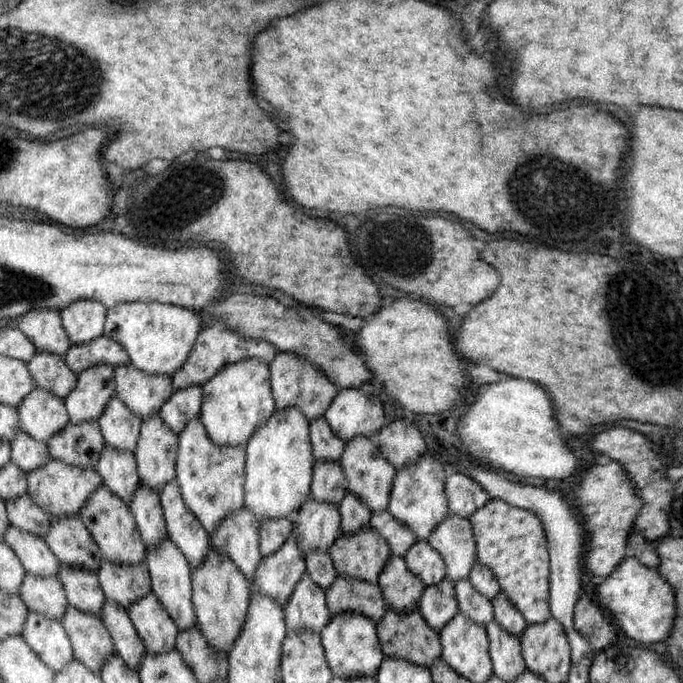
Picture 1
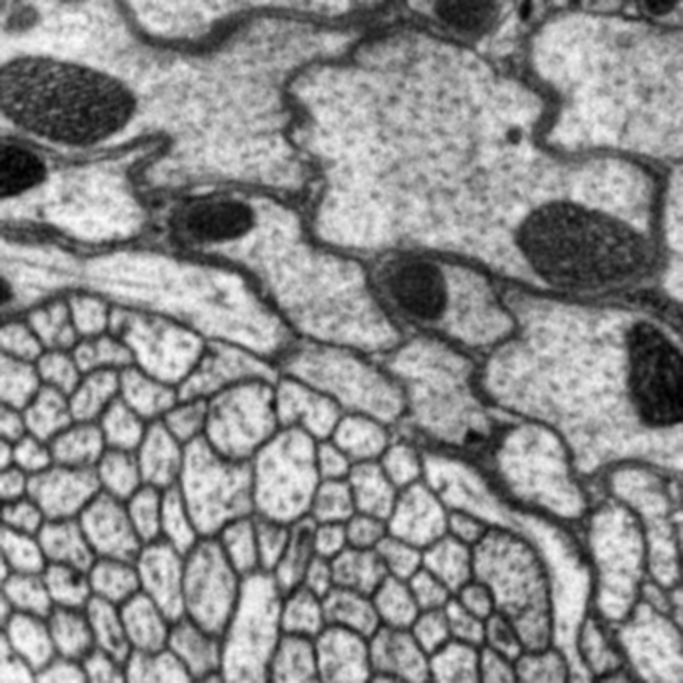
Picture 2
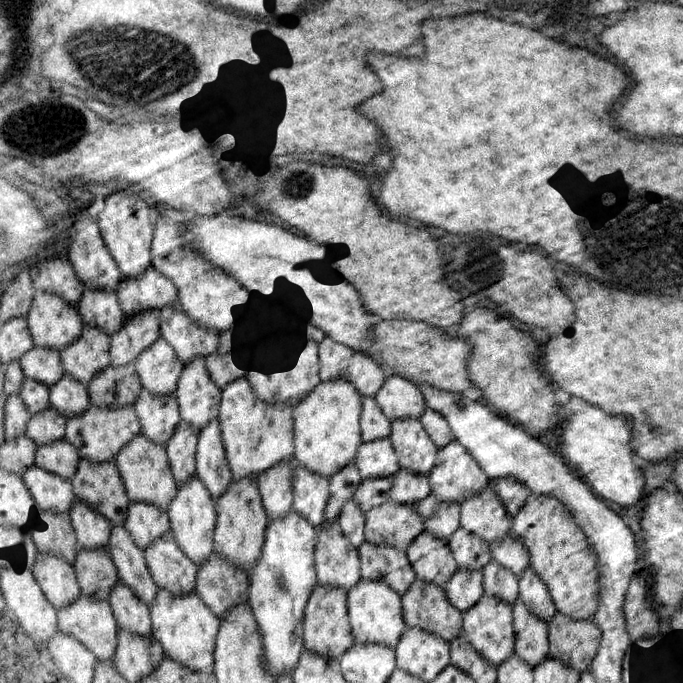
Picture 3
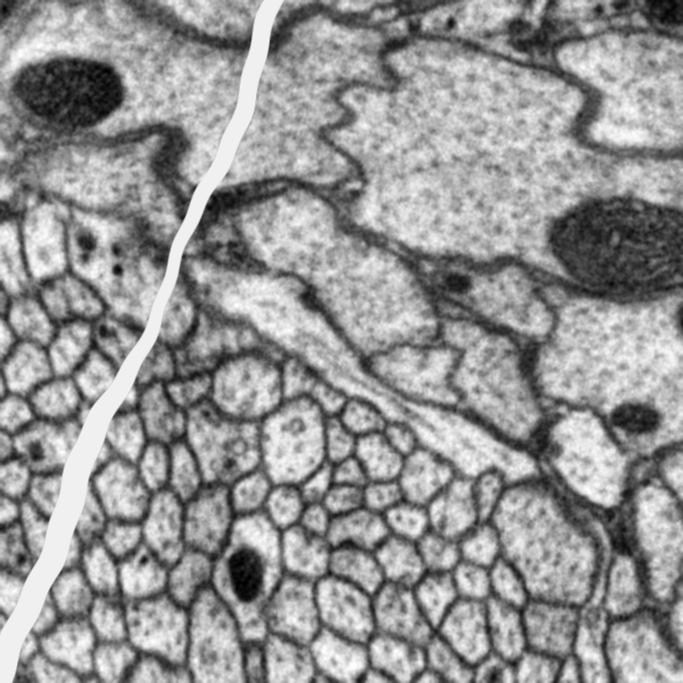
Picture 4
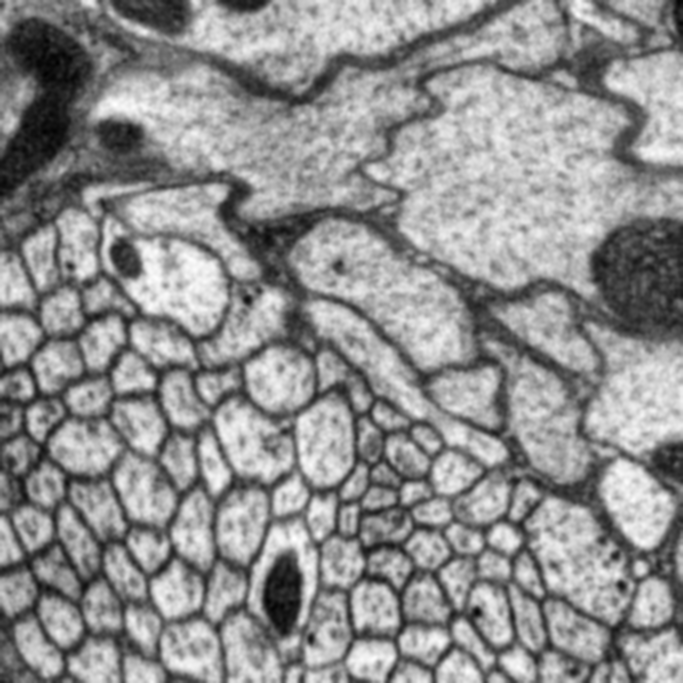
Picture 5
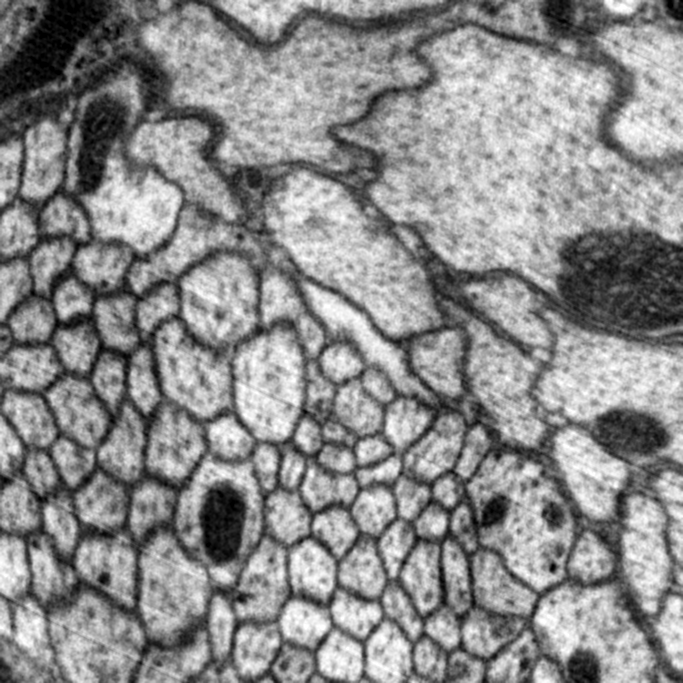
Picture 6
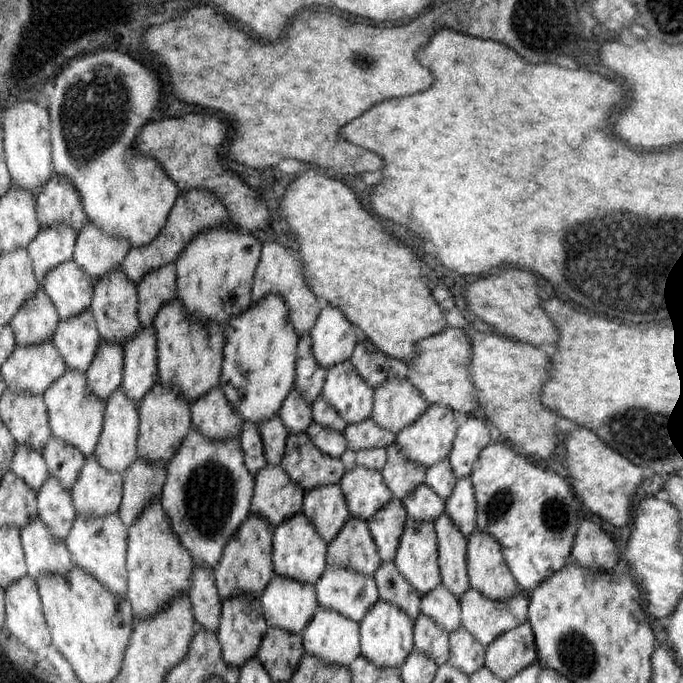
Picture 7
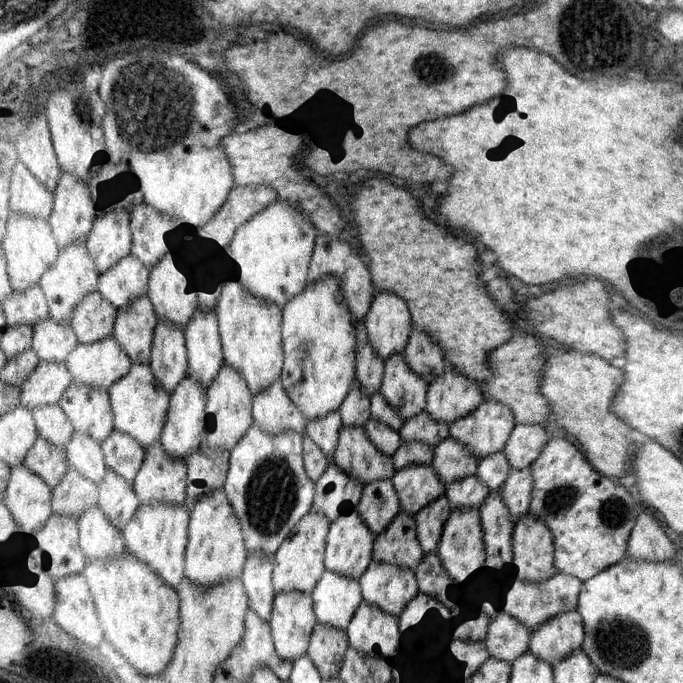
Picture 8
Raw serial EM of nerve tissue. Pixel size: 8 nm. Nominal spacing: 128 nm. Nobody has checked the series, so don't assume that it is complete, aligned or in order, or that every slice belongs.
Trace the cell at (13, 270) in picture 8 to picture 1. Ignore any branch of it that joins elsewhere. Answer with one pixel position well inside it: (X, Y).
(8, 380)

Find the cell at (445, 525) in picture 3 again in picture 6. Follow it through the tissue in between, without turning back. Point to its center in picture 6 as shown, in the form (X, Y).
(386, 472)

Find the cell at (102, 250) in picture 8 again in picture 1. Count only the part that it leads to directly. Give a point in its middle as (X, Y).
(95, 388)

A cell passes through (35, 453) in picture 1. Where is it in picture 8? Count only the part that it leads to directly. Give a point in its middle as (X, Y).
(55, 342)

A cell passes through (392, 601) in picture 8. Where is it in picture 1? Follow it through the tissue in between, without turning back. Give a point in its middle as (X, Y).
(407, 682)

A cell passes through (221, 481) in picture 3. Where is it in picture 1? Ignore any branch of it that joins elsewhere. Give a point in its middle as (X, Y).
(183, 529)

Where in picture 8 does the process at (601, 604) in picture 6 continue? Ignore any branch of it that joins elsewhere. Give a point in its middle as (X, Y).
(645, 624)

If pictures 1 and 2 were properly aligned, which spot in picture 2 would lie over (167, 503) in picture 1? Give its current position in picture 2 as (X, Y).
(167, 529)

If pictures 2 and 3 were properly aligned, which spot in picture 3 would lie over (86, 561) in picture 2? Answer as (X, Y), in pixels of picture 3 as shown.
(120, 523)

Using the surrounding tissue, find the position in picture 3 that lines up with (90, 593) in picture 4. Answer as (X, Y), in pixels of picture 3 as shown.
(112, 553)

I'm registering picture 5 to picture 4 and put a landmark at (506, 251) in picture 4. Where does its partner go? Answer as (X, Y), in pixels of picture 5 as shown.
(526, 271)

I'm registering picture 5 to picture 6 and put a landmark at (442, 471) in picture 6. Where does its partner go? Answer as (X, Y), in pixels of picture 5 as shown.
(502, 504)

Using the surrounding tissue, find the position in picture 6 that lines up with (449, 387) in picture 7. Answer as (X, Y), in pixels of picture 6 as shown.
(464, 384)

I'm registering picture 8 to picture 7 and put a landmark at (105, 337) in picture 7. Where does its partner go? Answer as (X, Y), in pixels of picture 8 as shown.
(163, 346)

